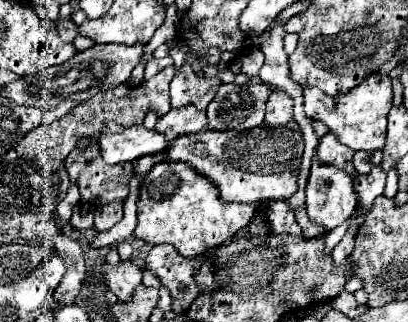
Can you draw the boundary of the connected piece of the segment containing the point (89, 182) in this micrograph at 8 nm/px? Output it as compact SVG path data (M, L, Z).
M91 142L87 146L85 152L81 150L73 150L64 162L65 168L69 176L71 176L71 182L77 182L79 184L79 190L81 190L81 200L87 202L89 206L105 206L113 200L125 200L127 194L129 194L129 180L131 180L131 174L133 174L133 164L125 162L125 164L115 164L115 166L107 166L95 146L95 142Z

